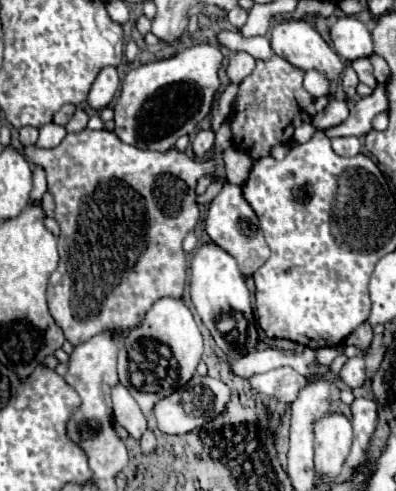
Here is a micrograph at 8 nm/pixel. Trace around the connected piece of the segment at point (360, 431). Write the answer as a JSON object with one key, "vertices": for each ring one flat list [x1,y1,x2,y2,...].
{"vertices":[[355,398,349,408,351,408,351,422,353,422,353,446,351,446,347,466,353,470,353,468,361,466,367,460,365,450,367,450,369,438,375,430,377,406,375,406,373,400]]}

